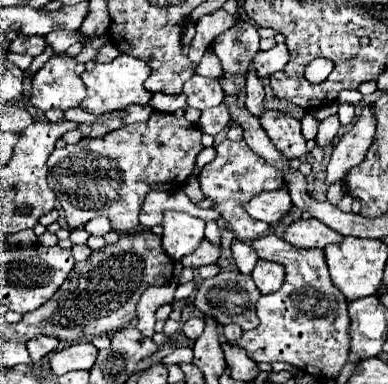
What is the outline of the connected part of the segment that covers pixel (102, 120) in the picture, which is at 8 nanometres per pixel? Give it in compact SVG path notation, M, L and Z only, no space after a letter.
M112 112L112 114L100 116L100 118L98 118L96 122L92 122L92 124L80 124L78 130L82 132L82 136L88 136L88 138L100 138L100 136L104 136L106 132L124 126L126 122L128 122L126 112Z

